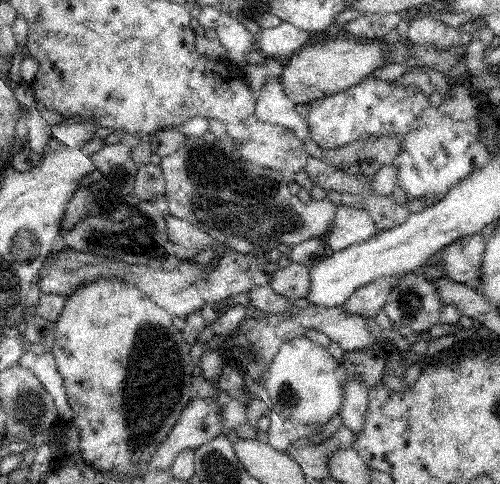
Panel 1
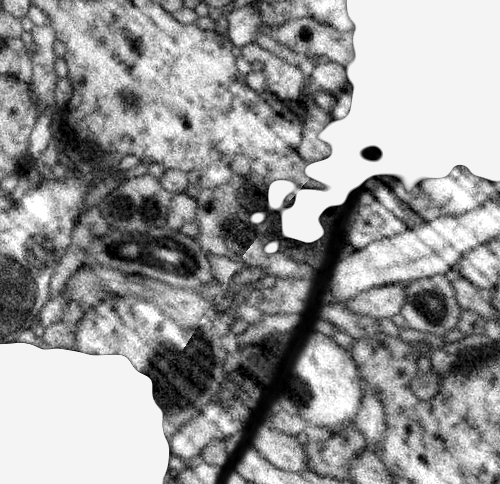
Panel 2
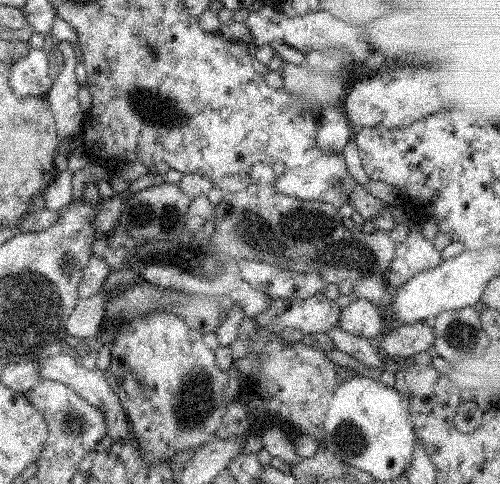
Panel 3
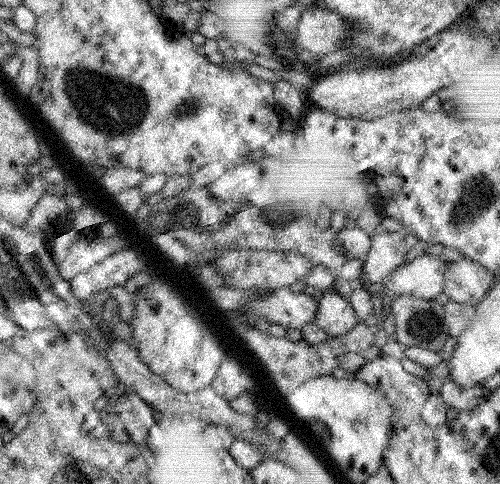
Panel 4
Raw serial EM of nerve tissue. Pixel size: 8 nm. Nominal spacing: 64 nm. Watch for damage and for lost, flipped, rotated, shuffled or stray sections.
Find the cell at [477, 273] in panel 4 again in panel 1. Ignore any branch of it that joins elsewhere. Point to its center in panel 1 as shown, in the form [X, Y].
[462, 261]

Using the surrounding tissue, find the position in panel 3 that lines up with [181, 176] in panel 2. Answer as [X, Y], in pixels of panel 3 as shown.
[203, 181]

